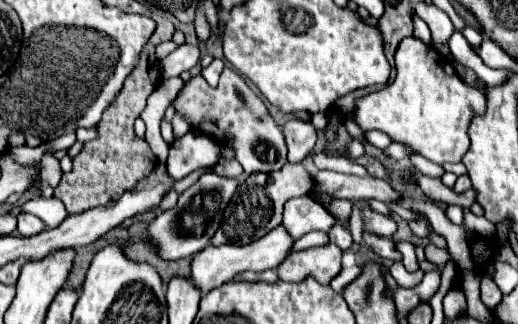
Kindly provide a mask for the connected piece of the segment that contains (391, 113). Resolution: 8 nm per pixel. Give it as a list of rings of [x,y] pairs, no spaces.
[[[416,37],[402,39],[402,43],[398,45],[396,69],[398,69],[398,75],[396,75],[392,85],[358,99],[356,123],[362,129],[380,129],[380,131],[388,133],[394,141],[408,145],[410,149],[414,149],[416,153],[420,153],[422,157],[426,157],[426,159],[430,159],[438,165],[458,163],[464,157],[464,151],[468,151],[468,145],[470,145],[468,123],[472,123],[474,113],[480,115],[480,111],[484,111],[484,93],[476,87],[466,85],[456,75],[454,67],[450,65],[450,61],[444,55],[440,55],[430,45],[424,45]]]

